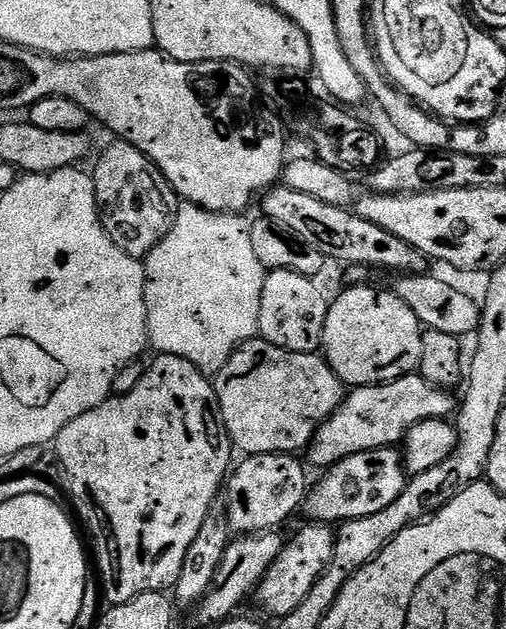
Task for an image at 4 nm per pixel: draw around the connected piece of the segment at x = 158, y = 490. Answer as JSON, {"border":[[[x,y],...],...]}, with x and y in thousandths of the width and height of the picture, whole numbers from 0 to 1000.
{"border":[[[322,563],[306,568],[310,572],[287,583],[281,601],[257,626],[227,626],[213,631],[186,652],[170,652],[170,658],[160,658],[146,665],[132,677],[111,692],[107,714],[111,712],[111,731],[119,736],[119,744],[126,749],[125,781],[130,789],[142,793],[142,801],[150,806],[148,819],[166,825],[166,833],[174,838],[178,851],[190,857],[190,884],[198,889],[198,903],[213,917],[206,922],[206,948],[213,952],[215,962],[247,960],[257,957],[257,951],[273,951],[273,944],[291,941],[330,943],[346,936],[352,925],[352,913],[360,913],[360,893],[368,893],[368,874],[375,874],[375,862],[383,862],[391,851],[391,841],[399,830],[411,822],[411,806],[429,800],[433,785],[439,782],[439,771],[460,742],[462,714],[457,700],[451,696],[451,685],[443,682],[443,669],[435,666],[435,649],[427,644],[427,618],[421,606],[403,593],[393,591],[368,569],[350,566],[328,566]]]}

